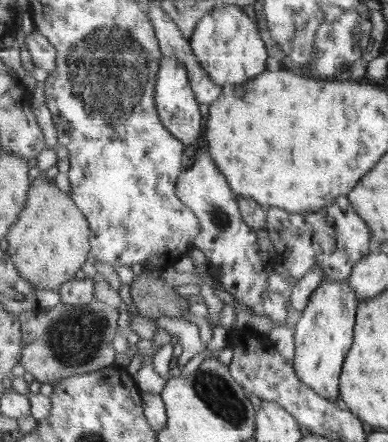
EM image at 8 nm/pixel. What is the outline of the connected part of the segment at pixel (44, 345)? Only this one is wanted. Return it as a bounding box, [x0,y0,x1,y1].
[17,302,124,385]

